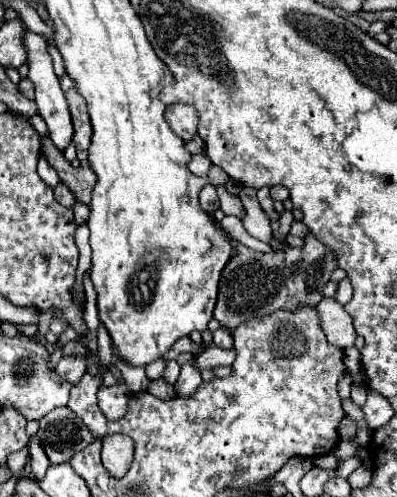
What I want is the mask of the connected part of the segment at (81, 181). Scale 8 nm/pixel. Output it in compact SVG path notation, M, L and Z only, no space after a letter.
M40 136L40 154L50 162L50 166L58 172L60 182L70 188L74 198L82 204L90 204L92 188L94 188L94 172L90 172L88 166L74 168L56 148L50 144L48 136Z

